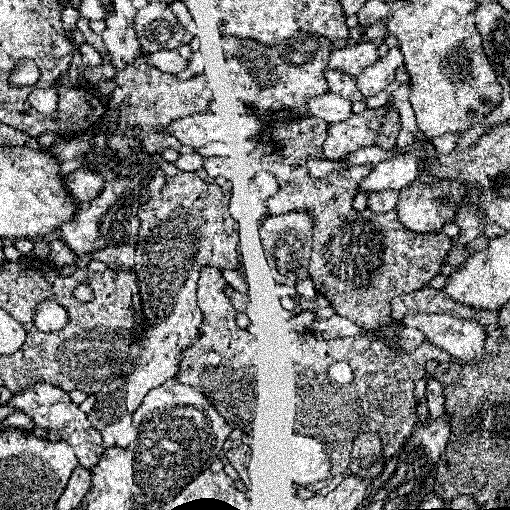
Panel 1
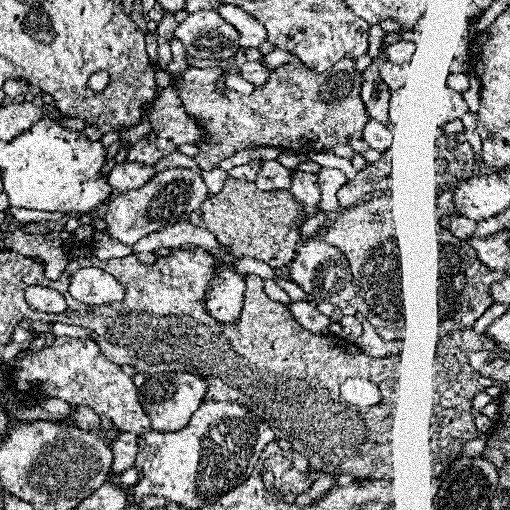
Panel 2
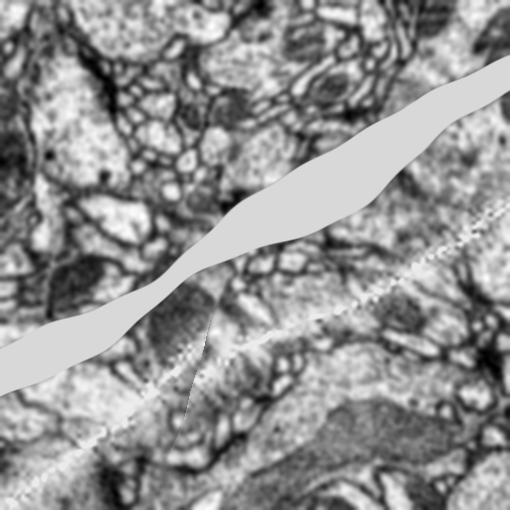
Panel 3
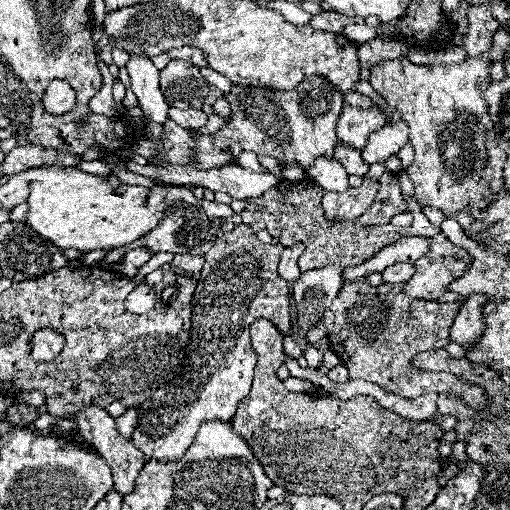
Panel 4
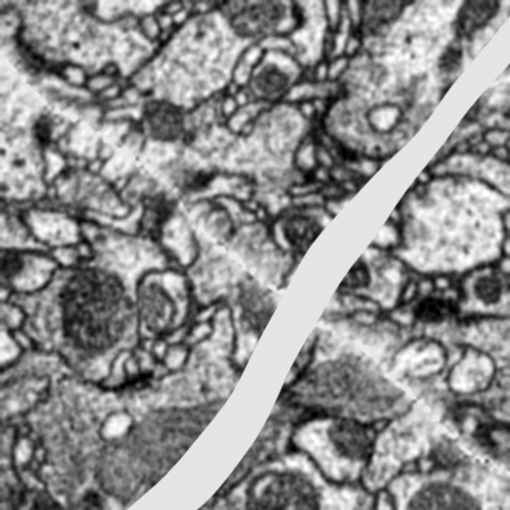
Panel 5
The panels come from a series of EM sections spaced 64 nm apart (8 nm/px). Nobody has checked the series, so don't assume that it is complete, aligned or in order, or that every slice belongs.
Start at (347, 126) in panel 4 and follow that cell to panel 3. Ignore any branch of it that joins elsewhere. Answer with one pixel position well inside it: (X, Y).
(163, 105)

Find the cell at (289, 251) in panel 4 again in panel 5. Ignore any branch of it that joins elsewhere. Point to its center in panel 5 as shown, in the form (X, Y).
(175, 236)

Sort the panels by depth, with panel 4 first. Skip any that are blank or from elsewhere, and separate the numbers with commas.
4, 1, 5, 2, 3

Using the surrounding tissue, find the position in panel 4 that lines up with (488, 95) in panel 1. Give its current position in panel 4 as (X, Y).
(489, 175)

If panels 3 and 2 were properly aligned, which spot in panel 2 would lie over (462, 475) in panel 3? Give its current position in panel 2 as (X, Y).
(112, 363)

